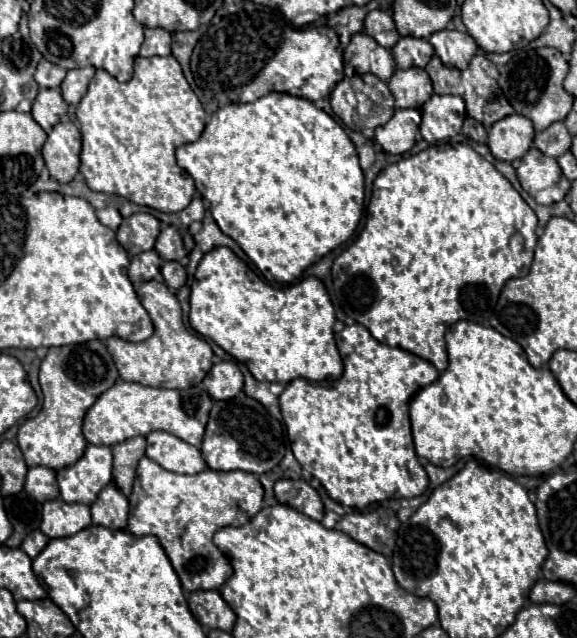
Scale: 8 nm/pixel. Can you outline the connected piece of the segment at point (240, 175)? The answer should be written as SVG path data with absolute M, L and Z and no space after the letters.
M267 93L265 97L261 97L253 103L231 103L227 107L221 107L211 115L211 119L205 125L205 131L201 133L201 137L193 143L181 145L177 149L175 157L177 157L177 165L181 169L185 169L195 179L195 187L203 195L203 199L209 201L211 215L217 221L219 229L225 235L229 235L233 241L239 243L239 247L245 251L245 255L255 263L255 267L271 283L291 283L309 265L313 265L315 261L325 257L329 251L333 251L335 247L345 243L359 225L361 211L363 211L363 199L365 199L365 187L363 187L363 171L359 167L359 157L357 157L357 151L355 151L355 145L351 143L351 139L347 137L343 127L331 115L317 109L307 99L293 97L289 93Z

